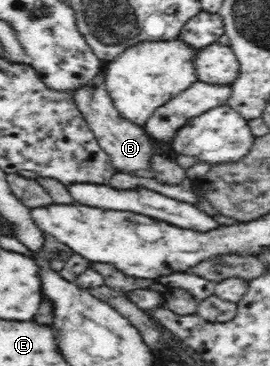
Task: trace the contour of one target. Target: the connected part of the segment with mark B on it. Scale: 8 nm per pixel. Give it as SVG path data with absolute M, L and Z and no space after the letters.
M86 84L72 92L73 100L81 111L87 127L96 136L100 147L110 156L112 166L118 172L150 175L150 159L154 155L155 150L151 146L152 139L145 132L144 127L140 128L120 115L120 112L113 104L108 90L103 85L90 86Z

